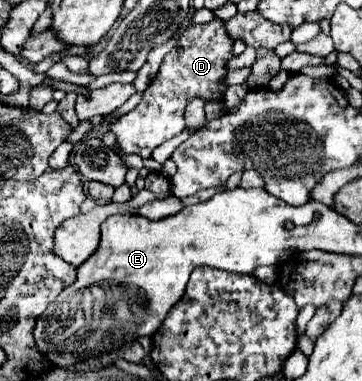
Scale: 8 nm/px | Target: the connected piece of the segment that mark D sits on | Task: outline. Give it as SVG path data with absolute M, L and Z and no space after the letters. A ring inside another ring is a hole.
M213 20L209 24L189 24L181 32L177 46L163 58L161 68L151 80L149 88L143 92L139 106L121 116L117 124L111 126L121 144L121 150L149 158L155 146L171 140L185 130L183 114L189 100L223 100L227 86L219 88L219 80L227 76L227 62L231 58L233 38L227 38L227 30L223 30L221 20Z

